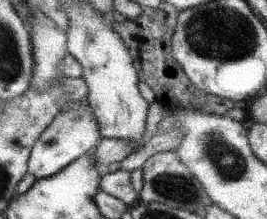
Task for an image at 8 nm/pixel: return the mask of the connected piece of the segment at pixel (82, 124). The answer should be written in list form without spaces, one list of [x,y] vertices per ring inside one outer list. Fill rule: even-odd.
[[[80,101],[70,111],[64,111],[62,114],[58,113],[51,124],[40,134],[38,141],[32,148],[27,163],[27,172],[34,175],[38,180],[53,176],[88,150],[94,149],[101,139],[98,124],[90,106],[88,106],[88,101]]]

